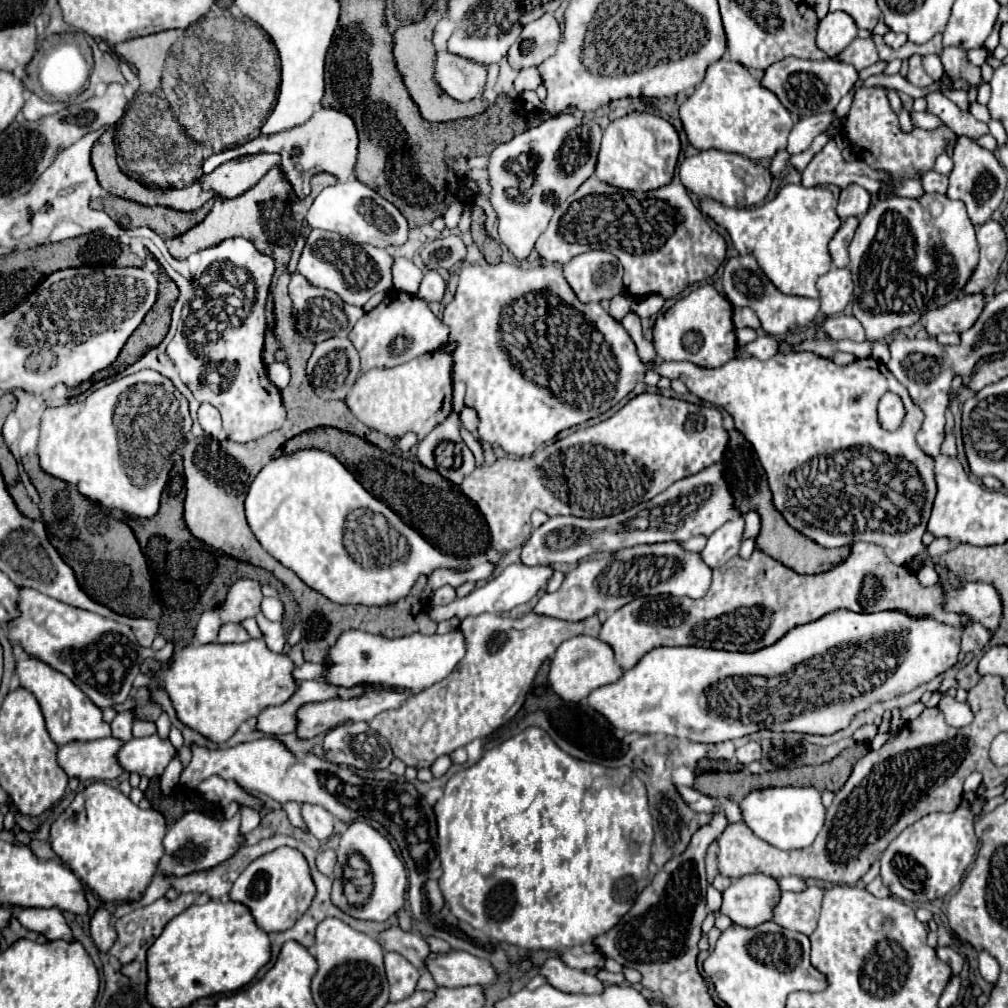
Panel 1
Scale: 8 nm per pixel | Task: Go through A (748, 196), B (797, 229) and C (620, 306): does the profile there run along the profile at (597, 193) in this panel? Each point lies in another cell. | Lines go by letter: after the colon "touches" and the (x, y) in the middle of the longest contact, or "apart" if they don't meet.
A: touches (684, 186)
B: touches (702, 211)
C: touches (628, 295)

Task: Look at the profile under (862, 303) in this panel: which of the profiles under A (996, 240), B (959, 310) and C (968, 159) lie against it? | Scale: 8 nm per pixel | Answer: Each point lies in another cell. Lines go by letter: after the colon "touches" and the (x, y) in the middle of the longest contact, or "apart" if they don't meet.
A: touches (976, 262)
B: touches (943, 305)
C: touches (965, 208)

